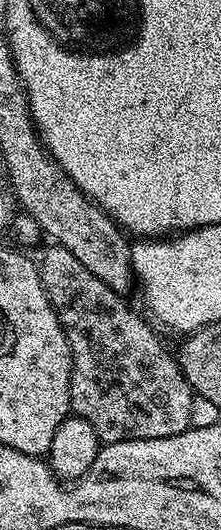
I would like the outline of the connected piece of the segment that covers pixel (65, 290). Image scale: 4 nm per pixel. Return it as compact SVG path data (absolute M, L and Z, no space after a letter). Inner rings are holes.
M57 243L51 244L49 247L51 249L43 255L42 261L40 257L38 273L42 276L44 291L64 327L66 338L70 344L70 354L72 355L72 375L70 376L71 414L75 417L88 419L88 423L92 423L92 431L96 431L99 442L107 445L117 441L127 441L128 439L164 439L168 435L180 435L186 429L191 428L190 416L192 415L192 403L196 394L184 379L182 368L178 365L177 356L171 350L169 353L162 346L161 339L154 334L155 326L141 312L138 314L136 310L130 309L129 303L126 302L127 298L123 294L117 293L112 287L108 287L108 283L104 283L104 279L96 279L96 275L92 275L92 271L88 271L88 267L84 267L84 263L80 263L80 259L76 259L76 255L72 255L72 251L68 251L64 246Z

